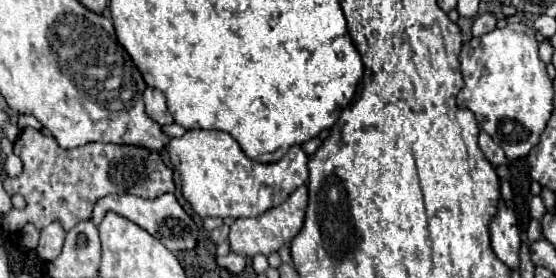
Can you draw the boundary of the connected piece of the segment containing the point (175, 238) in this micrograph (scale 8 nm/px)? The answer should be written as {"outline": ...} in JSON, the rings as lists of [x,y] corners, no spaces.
{"outline":[[[120,193],[120,195],[106,195],[102,197],[96,205],[94,205],[94,213],[92,213],[92,221],[94,225],[100,225],[104,215],[108,211],[114,211],[126,219],[130,219],[132,223],[140,225],[142,229],[146,229],[152,237],[156,237],[166,249],[170,251],[182,251],[182,249],[192,249],[196,245],[196,237],[198,237],[198,227],[192,221],[192,217],[180,207],[180,203],[176,201],[174,193],[164,193],[156,199],[142,199],[136,195],[128,195],[128,193]]]}

